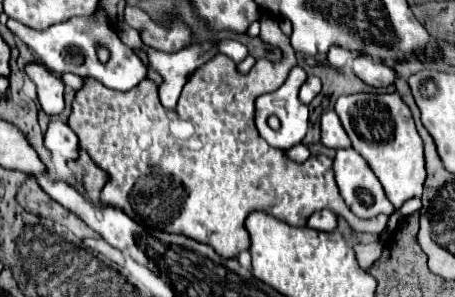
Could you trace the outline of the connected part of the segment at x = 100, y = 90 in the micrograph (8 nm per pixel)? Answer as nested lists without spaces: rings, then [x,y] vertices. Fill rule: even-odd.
[[[290,47],[290,51],[284,53],[280,61],[274,63],[274,61],[268,61],[268,59],[262,57],[262,59],[258,59],[258,63],[250,69],[250,73],[244,75],[244,73],[240,73],[240,71],[236,69],[236,63],[234,63],[230,57],[218,53],[214,59],[210,59],[208,63],[204,63],[202,67],[198,67],[198,69],[190,75],[190,79],[186,81],[186,85],[184,85],[184,89],[182,89],[182,95],[180,95],[180,99],[178,99],[178,105],[176,105],[174,109],[162,107],[160,97],[158,97],[158,85],[156,85],[156,83],[150,83],[150,79],[142,79],[142,83],[138,83],[138,87],[132,87],[130,91],[110,91],[108,87],[104,87],[104,85],[98,83],[96,79],[84,79],[82,89],[76,91],[76,97],[74,97],[74,101],[72,101],[72,113],[70,113],[70,117],[68,117],[68,125],[70,125],[72,131],[78,135],[80,147],[86,149],[86,151],[90,153],[90,157],[98,163],[98,167],[102,167],[102,169],[110,175],[110,181],[108,181],[106,187],[102,189],[100,201],[106,203],[106,205],[120,207],[126,215],[130,215],[130,217],[132,217],[134,221],[138,221],[138,223],[144,223],[146,227],[156,227],[156,229],[162,229],[162,231],[168,231],[168,233],[180,233],[180,235],[186,235],[186,237],[196,239],[196,241],[208,243],[208,245],[214,247],[214,251],[216,251],[218,255],[222,255],[222,257],[238,257],[240,251],[246,251],[246,249],[248,249],[248,231],[246,231],[246,227],[244,227],[244,221],[246,221],[246,217],[248,217],[254,209],[268,211],[268,213],[272,213],[276,219],[282,219],[282,221],[286,221],[288,225],[296,225],[296,227],[302,225],[302,213],[304,213],[304,225],[306,225],[308,217],[310,217],[314,211],[332,209],[332,211],[336,211],[338,217],[344,217],[344,219],[350,223],[350,227],[356,229],[356,231],[368,231],[368,233],[378,233],[378,235],[380,235],[382,231],[386,231],[386,223],[388,223],[388,217],[386,217],[386,215],[376,215],[374,219],[358,219],[358,217],[346,207],[346,203],[344,203],[344,199],[342,199],[342,195],[340,195],[340,191],[338,191],[338,185],[334,183],[332,159],[328,159],[326,155],[312,155],[312,157],[306,159],[304,163],[296,163],[296,161],[292,161],[292,159],[286,157],[286,151],[274,151],[274,147],[270,147],[270,145],[258,135],[258,129],[256,129],[256,125],[254,125],[254,101],[256,101],[256,97],[260,97],[260,95],[264,95],[264,93],[270,93],[270,91],[276,91],[276,89],[282,85],[282,81],[286,79],[286,75],[290,73],[290,69],[292,69],[294,65],[296,65],[296,53],[294,53],[292,47]],[[172,119],[188,119],[188,121],[194,125],[192,137],[188,137],[188,139],[176,137],[176,135],[170,131],[170,121],[172,121]]]

